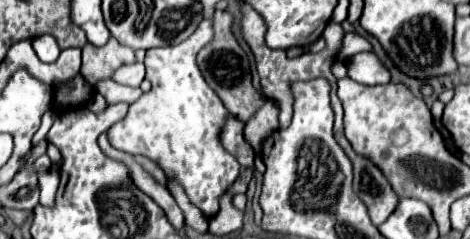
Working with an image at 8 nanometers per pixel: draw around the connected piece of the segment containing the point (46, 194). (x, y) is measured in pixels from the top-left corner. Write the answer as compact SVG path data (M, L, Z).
M50 168L46 172L38 172L38 182L40 182L40 204L52 206L58 190L58 170Z

